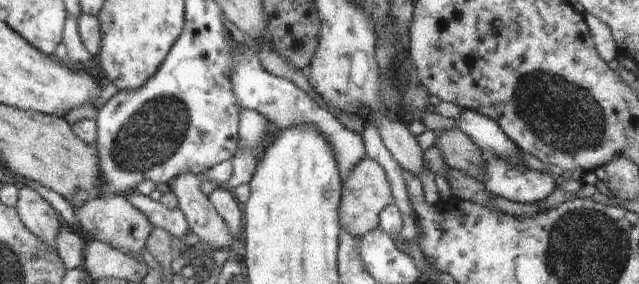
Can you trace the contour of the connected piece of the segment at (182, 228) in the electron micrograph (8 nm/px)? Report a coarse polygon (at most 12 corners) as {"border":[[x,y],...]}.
{"border":[[137,189],[124,196],[150,220],[178,239],[189,225],[179,207],[165,208]]}

